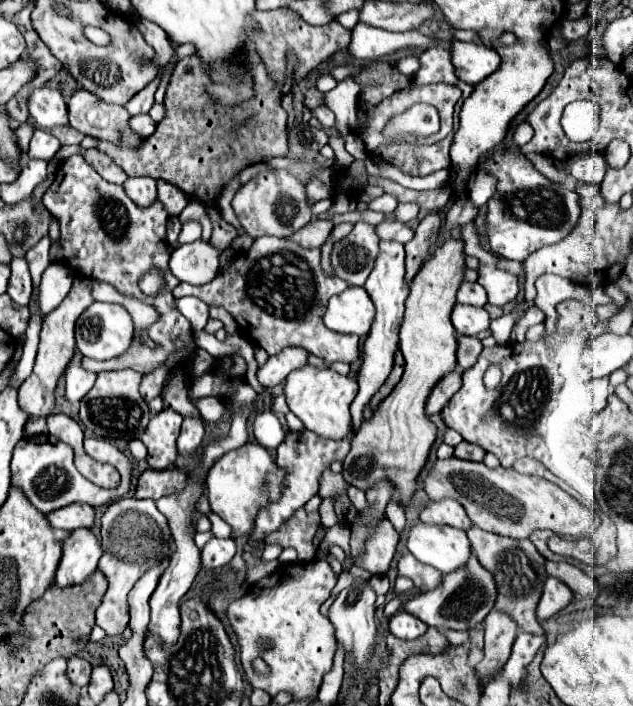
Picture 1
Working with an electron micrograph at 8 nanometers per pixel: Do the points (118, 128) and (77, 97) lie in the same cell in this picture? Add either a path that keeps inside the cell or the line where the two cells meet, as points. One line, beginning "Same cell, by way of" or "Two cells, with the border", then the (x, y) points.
Same cell, by way of (100, 111)

